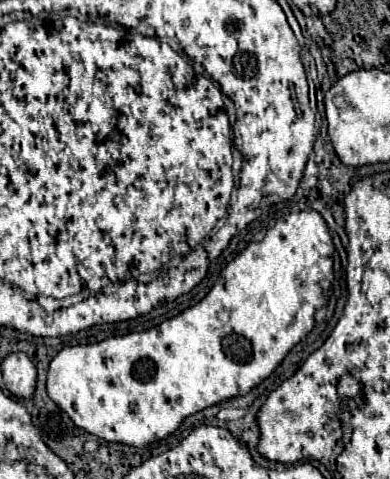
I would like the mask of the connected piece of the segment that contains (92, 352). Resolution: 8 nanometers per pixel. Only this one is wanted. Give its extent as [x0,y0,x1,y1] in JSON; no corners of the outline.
[47,210,335,446]

